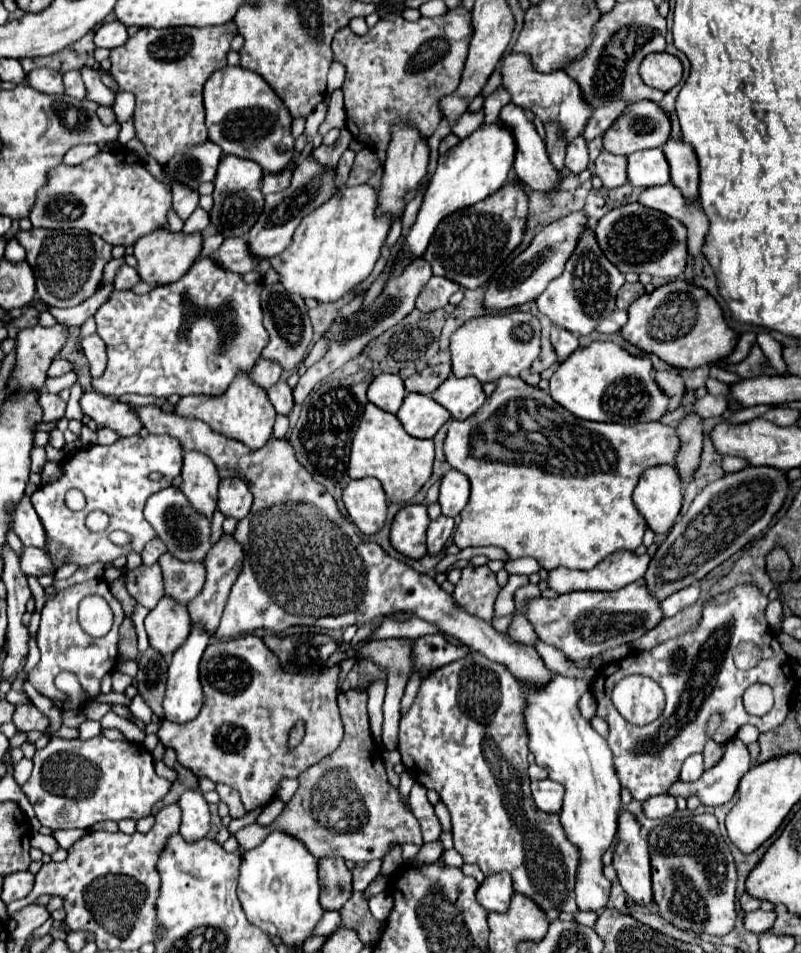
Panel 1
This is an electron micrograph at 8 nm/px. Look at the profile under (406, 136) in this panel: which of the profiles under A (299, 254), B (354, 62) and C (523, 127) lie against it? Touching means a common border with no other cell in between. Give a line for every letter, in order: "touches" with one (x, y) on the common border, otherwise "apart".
A: touches (375, 209)
B: touches (404, 125)
C: apart

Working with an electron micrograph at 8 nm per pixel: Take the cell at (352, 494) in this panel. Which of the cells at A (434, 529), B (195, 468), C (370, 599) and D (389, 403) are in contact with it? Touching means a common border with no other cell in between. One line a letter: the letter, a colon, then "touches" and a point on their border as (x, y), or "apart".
A: apart
B: apart
C: touches (357, 527)
D: apart

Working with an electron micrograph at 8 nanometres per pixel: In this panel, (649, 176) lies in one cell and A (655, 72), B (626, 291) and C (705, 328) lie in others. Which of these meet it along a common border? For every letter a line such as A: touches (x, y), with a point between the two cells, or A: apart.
A: apart
B: apart
C: apart

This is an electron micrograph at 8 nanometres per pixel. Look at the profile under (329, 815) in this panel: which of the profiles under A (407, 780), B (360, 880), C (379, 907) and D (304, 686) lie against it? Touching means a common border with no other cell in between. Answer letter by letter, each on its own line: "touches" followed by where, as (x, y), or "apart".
A: touches (402, 796)
B: touches (369, 860)
C: apart
D: touches (336, 747)

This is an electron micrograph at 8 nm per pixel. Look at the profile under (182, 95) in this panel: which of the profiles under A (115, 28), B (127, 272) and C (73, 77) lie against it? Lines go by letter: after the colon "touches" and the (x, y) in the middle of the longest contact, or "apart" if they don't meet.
A: touches (121, 44)
B: apart
C: apart

